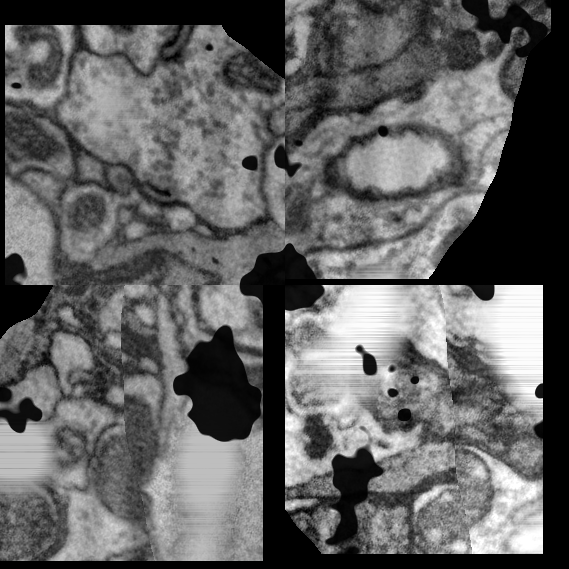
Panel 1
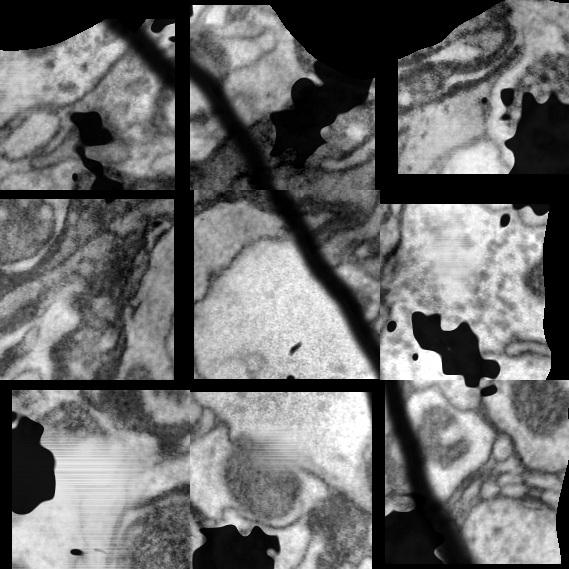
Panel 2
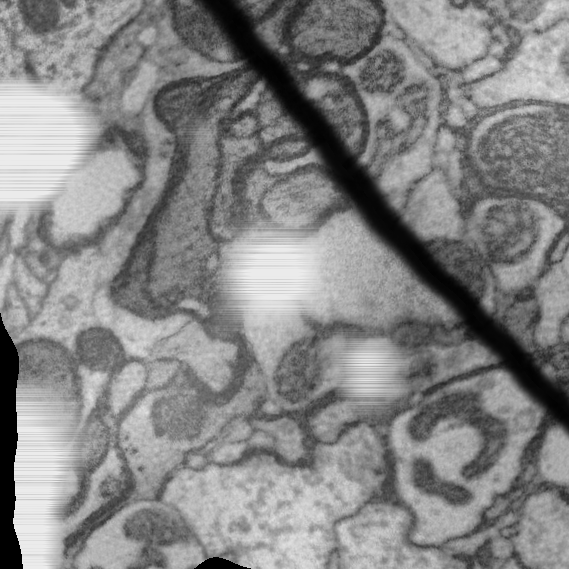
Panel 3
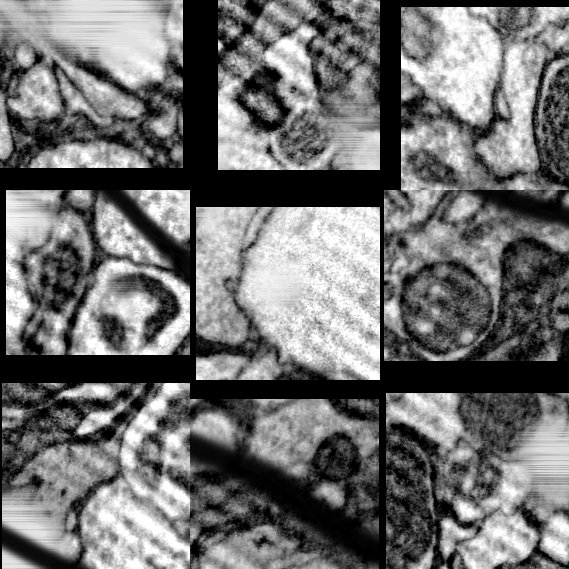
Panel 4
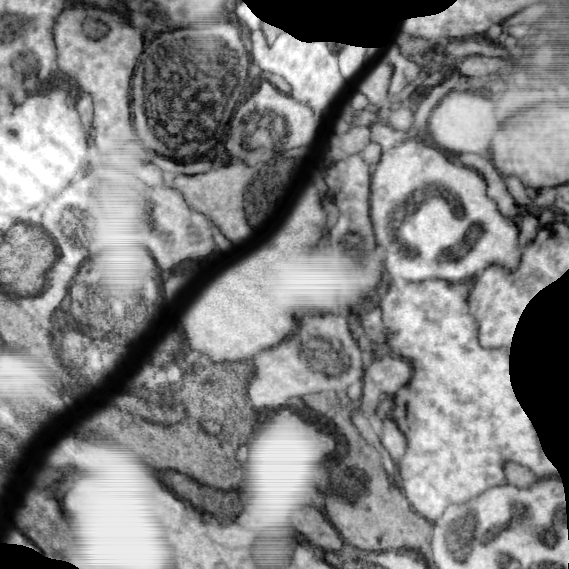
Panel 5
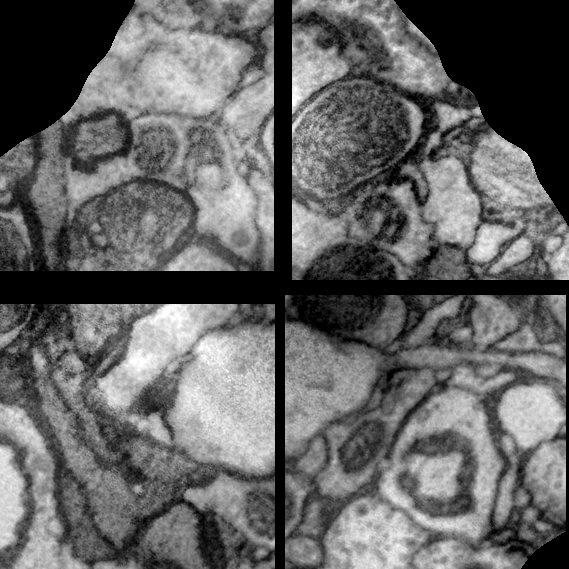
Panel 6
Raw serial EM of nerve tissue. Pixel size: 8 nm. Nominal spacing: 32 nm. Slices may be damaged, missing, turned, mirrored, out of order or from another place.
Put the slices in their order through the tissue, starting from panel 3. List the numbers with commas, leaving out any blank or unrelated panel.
3, 5, 6, 4, 1, 2

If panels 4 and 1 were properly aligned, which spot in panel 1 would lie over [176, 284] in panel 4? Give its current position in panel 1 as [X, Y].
[71, 38]

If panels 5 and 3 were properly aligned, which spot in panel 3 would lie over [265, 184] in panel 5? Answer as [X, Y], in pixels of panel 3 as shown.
[448, 258]

